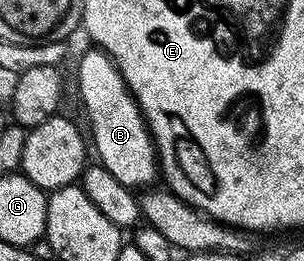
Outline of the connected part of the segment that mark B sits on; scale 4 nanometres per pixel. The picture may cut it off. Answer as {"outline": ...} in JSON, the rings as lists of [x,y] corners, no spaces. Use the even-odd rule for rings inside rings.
{"outline":[[[90,47],[78,61],[78,97],[90,124],[88,137],[92,149],[98,152],[97,160],[120,183],[131,187],[150,187],[159,180],[160,166],[154,138],[146,125],[138,101],[124,83],[116,63],[103,49]],[[94,140],[94,141],[93,141]],[[155,180],[155,181],[154,181]]]}

